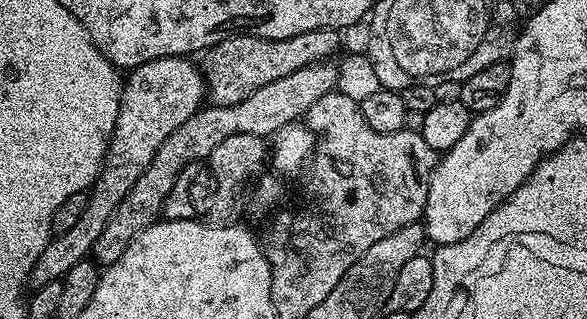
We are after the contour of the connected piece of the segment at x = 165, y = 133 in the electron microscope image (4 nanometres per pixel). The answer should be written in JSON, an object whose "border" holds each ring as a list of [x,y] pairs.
{"border":[[[164,56],[151,62],[143,62],[143,66],[128,73],[121,89],[119,118],[115,118],[115,130],[111,134],[105,161],[101,163],[93,187],[88,189],[83,218],[79,218],[79,222],[75,222],[71,230],[56,233],[43,254],[39,254],[29,275],[29,284],[34,289],[61,280],[71,270],[71,266],[92,253],[99,234],[103,234],[111,219],[111,214],[115,214],[119,202],[127,198],[131,186],[139,182],[143,170],[151,166],[151,158],[155,158],[159,146],[163,146],[168,136],[175,134],[175,130],[179,130],[179,126],[183,126],[183,122],[187,122],[187,118],[194,116],[206,103],[205,78],[202,69],[198,65],[196,68],[193,62],[184,56]]]}

